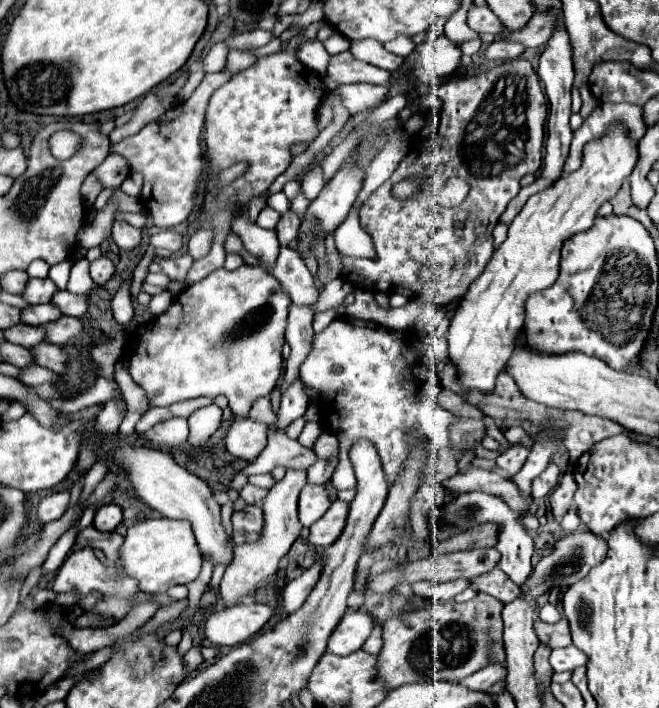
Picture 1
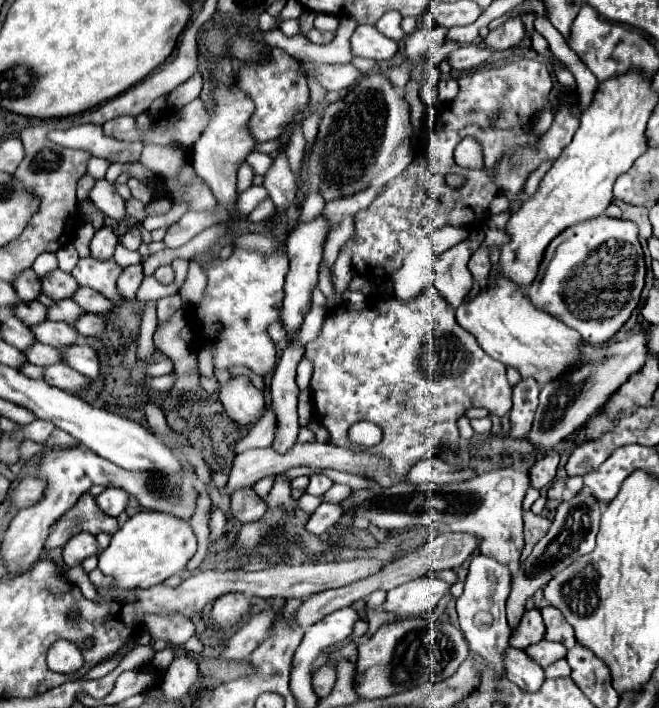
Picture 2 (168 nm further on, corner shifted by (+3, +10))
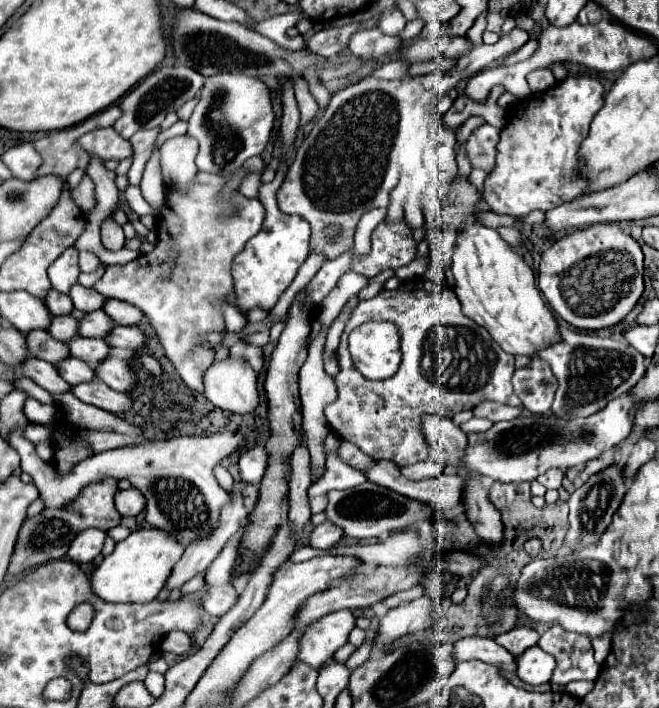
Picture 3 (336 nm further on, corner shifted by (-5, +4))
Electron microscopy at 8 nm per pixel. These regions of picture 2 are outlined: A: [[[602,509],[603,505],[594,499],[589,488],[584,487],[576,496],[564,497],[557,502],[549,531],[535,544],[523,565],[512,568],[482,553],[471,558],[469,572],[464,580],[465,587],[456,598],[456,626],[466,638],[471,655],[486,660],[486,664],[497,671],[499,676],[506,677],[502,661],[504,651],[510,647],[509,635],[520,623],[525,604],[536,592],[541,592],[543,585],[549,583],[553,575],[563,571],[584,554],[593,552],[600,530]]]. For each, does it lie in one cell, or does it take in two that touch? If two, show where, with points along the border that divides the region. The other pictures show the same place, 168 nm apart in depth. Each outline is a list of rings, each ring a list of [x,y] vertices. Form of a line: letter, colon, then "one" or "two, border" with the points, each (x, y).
A: two, border (513, 568), (511, 571), (511, 587), (505, 603), (505, 616), (507, 623), (512, 628)

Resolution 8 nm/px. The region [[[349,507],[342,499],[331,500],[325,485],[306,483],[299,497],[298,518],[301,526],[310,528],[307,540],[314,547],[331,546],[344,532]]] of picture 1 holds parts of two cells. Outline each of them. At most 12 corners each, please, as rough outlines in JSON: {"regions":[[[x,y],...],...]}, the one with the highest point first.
{"regions":[[[306,483],[298,503],[308,528],[332,505],[325,485]],[[334,499],[310,526],[314,547],[333,544],[344,532],[350,504]]]}

